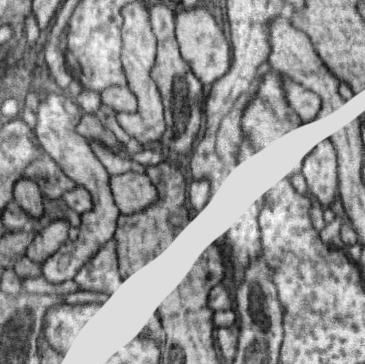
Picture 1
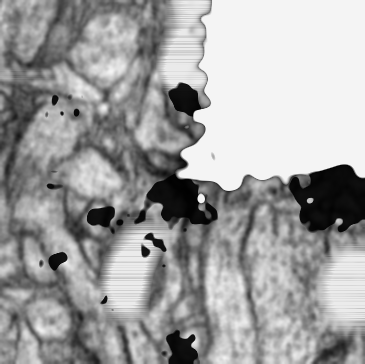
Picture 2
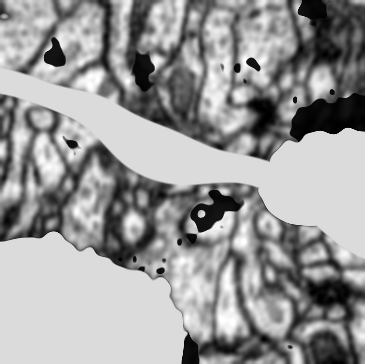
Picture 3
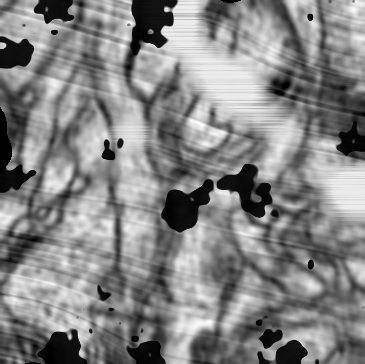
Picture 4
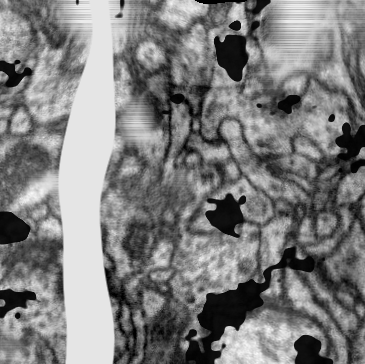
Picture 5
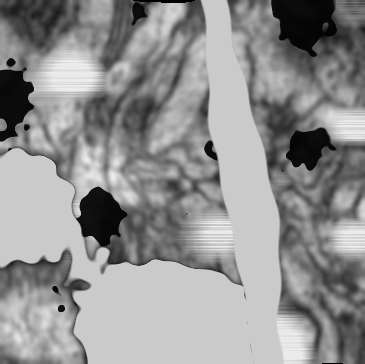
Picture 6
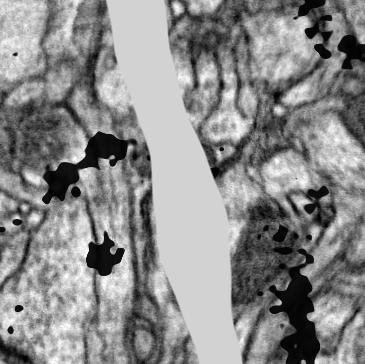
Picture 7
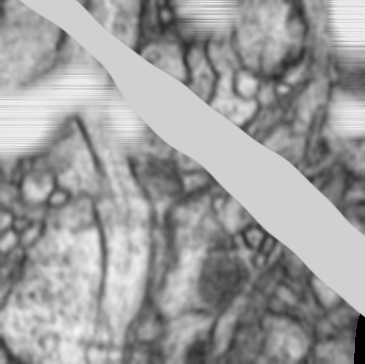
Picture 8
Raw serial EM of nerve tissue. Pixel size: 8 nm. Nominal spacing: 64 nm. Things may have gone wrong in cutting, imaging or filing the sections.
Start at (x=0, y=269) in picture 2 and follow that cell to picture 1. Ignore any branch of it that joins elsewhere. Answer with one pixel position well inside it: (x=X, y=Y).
(x=11, y=245)

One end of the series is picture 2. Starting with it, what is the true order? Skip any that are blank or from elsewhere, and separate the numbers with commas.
2, 7, 8, 4, 1, 3, 6, 5

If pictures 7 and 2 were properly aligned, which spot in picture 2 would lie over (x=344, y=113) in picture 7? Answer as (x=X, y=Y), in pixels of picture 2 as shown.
(x=36, y=104)

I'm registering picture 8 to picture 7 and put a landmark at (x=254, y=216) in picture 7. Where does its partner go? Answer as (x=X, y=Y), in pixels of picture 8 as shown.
(x=211, y=247)

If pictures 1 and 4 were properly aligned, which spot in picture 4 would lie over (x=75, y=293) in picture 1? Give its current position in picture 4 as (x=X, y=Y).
(x=289, y=314)

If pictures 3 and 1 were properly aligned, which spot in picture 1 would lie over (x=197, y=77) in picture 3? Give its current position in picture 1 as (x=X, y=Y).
(x=161, y=78)

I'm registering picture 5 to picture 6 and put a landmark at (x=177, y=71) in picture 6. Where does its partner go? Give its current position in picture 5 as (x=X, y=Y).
(x=211, y=63)

